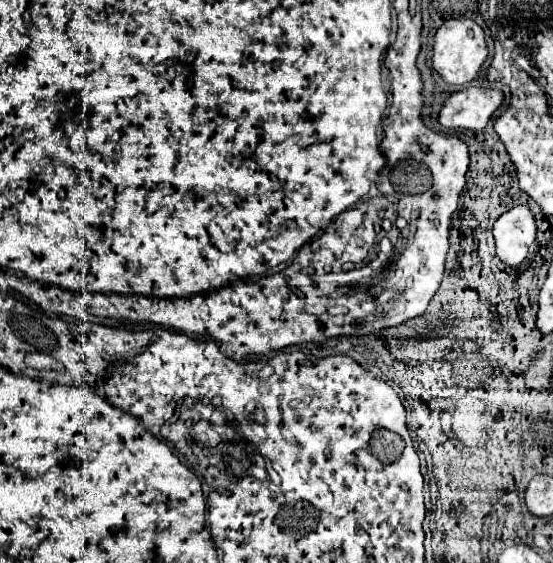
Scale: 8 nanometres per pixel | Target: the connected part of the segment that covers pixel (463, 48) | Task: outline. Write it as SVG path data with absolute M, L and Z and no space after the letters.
M452 18L446 20L436 36L434 36L434 48L432 48L432 68L452 86L464 86L478 78L478 72L482 64L488 58L488 46L484 40L484 30L468 18Z

